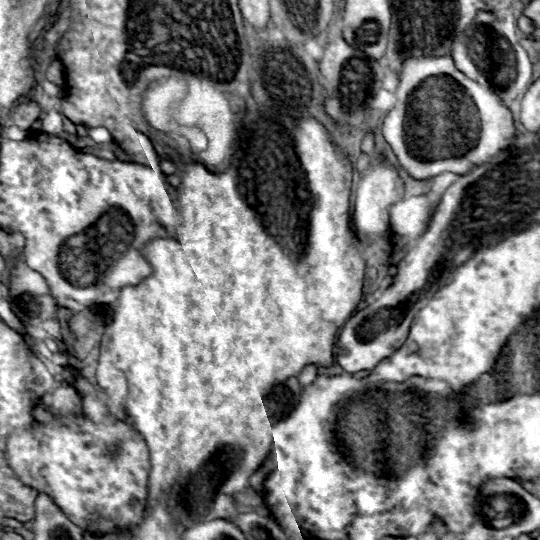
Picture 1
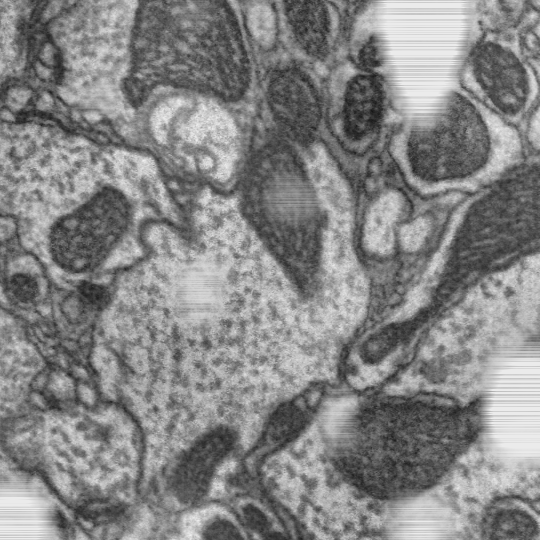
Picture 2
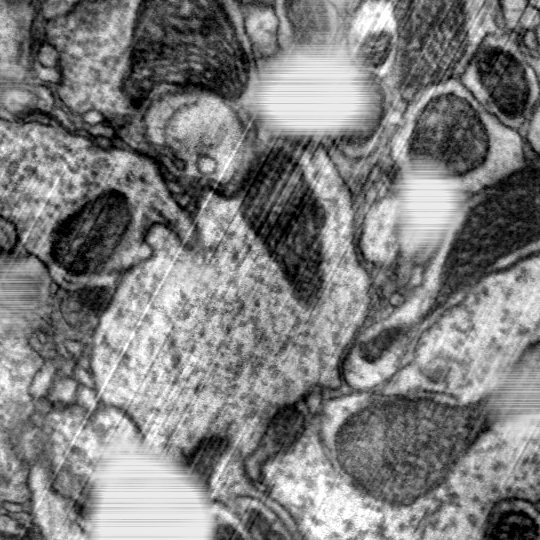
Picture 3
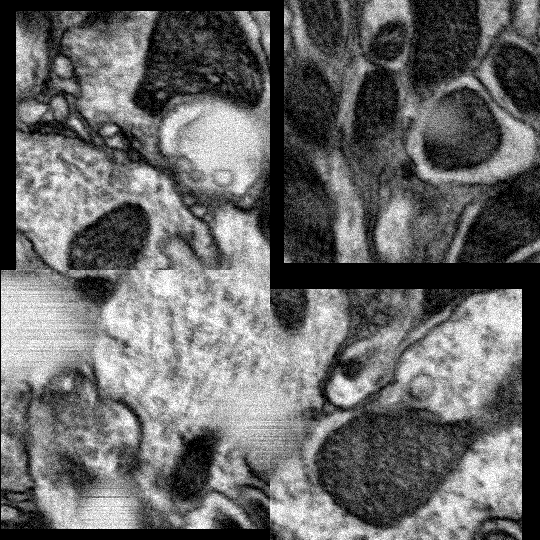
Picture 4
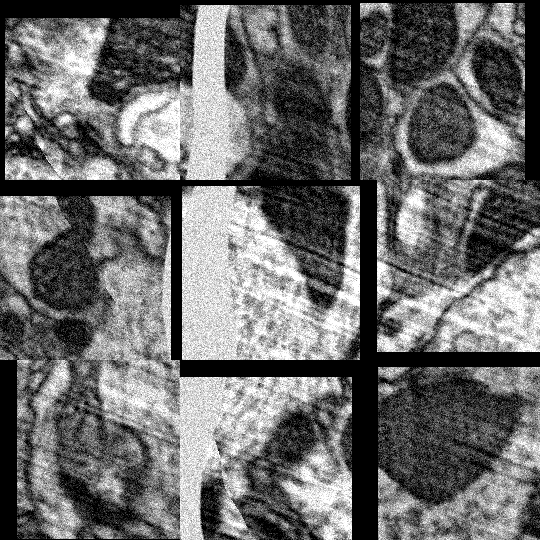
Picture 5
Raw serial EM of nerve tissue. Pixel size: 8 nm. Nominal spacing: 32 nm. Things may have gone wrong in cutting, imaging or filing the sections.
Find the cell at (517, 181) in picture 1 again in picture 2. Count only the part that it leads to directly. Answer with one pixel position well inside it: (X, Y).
(523, 214)

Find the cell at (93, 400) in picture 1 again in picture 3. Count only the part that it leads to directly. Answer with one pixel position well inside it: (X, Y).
(87, 398)

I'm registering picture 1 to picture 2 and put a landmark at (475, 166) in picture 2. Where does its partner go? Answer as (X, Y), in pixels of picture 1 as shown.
(468, 148)

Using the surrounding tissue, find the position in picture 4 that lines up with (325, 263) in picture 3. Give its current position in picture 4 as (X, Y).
(338, 256)

